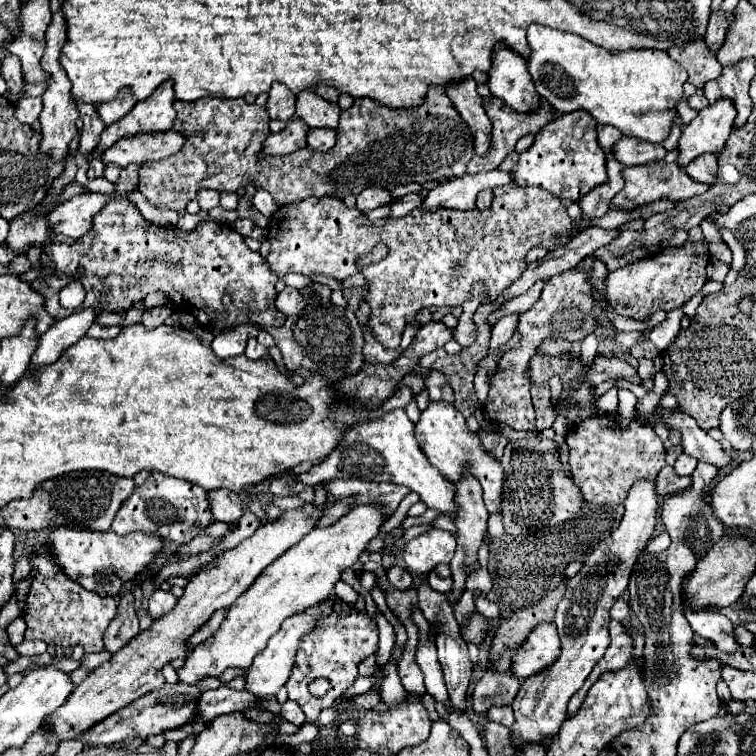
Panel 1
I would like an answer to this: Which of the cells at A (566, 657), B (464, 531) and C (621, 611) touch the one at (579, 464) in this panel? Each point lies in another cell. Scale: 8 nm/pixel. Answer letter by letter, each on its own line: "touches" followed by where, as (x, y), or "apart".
A: touches (635, 483)
B: apart
C: apart

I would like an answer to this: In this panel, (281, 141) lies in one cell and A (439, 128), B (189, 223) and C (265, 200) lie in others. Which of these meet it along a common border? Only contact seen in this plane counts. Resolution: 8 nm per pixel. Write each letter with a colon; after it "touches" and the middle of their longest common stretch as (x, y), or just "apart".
A: touches (276, 155)
B: apart
C: apart

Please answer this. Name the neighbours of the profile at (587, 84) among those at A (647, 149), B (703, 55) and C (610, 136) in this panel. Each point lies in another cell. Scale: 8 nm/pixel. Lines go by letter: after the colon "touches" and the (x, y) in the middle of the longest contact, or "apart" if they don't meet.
A: touches (641, 138)
B: touches (679, 64)
C: touches (612, 126)

